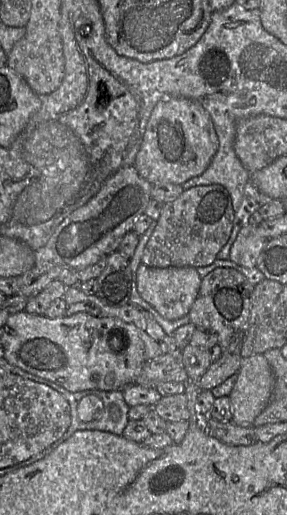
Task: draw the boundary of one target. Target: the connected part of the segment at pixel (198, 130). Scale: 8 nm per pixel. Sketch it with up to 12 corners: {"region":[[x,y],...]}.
{"region":[[188,98],[151,112],[133,166],[152,185],[182,185],[218,145]]}

